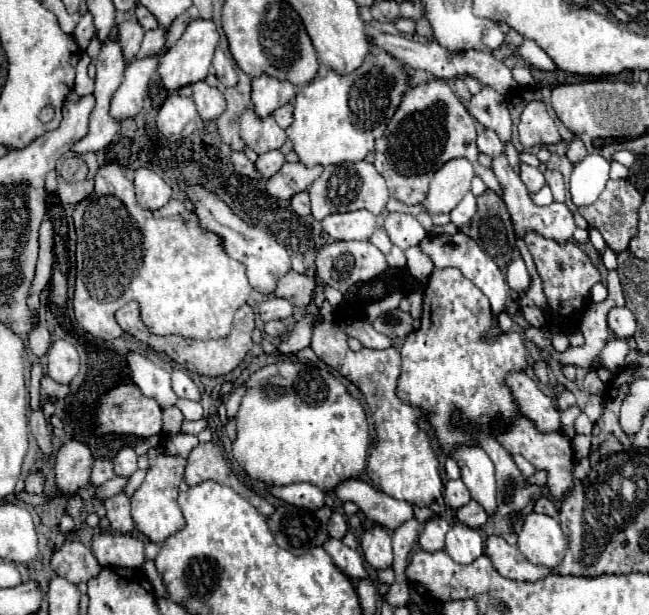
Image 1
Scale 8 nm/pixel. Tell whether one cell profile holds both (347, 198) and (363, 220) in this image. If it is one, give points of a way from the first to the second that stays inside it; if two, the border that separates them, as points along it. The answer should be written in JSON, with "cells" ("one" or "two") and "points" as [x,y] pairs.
{"cells":"two","points":[[321,223],[331,214],[362,209],[369,210],[369,212],[380,217]]}

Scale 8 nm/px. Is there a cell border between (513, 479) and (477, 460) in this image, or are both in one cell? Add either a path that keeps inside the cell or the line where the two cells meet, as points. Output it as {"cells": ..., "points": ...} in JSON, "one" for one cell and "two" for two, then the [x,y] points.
{"cells":"two","points":[[478,445],[489,455],[489,458],[491,458],[495,465],[496,472],[497,509],[492,516],[488,516]]}

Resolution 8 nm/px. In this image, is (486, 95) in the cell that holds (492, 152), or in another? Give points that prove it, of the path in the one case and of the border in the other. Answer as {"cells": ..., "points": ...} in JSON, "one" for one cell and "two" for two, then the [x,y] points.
{"cells":"two","points":[[481,128],[487,127],[488,129],[494,130],[498,134],[500,140],[503,142],[503,145],[505,147]]}

